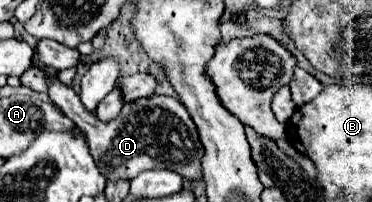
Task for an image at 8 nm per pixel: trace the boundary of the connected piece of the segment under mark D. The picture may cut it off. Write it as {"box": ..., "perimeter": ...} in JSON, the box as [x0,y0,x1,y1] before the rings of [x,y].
{"box":[41,68,203,180],"perimeter":[[[41,68],[49,76],[49,98],[57,104],[87,138],[89,152],[107,180],[133,180],[137,174],[155,168],[167,168],[179,172],[183,178],[201,180],[201,158],[203,146],[199,142],[197,128],[189,118],[189,112],[177,98],[169,96],[149,96],[135,102],[123,104],[119,116],[107,124],[99,122],[95,114],[85,112],[85,106],[79,102],[79,96],[67,88],[53,68]]]}

